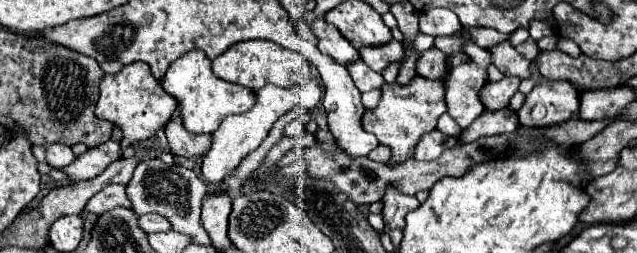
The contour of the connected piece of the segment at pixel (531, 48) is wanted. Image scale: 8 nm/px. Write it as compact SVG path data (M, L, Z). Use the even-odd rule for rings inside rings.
M525 40L523 44L519 44L517 48L515 48L521 56L525 56L527 60L533 60L535 56L537 56L537 52L539 52L539 48L537 48L537 44L535 44L535 40Z

